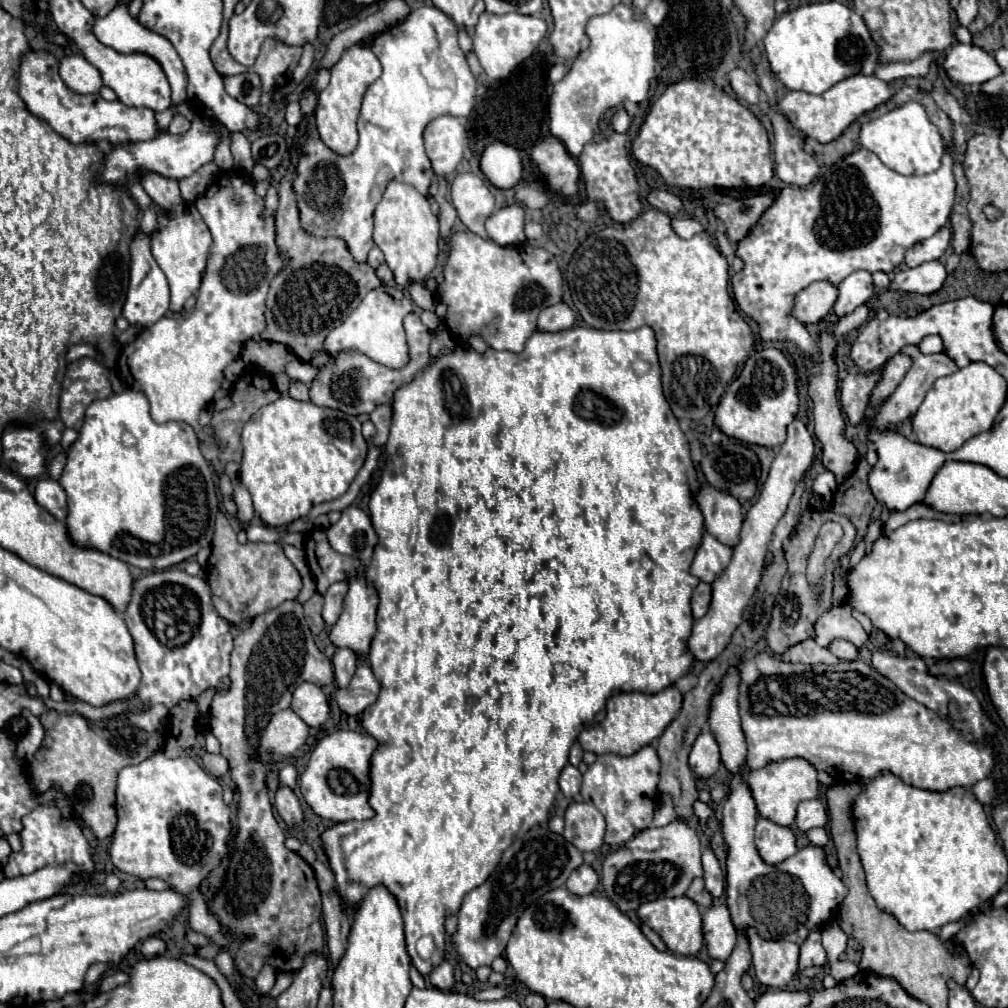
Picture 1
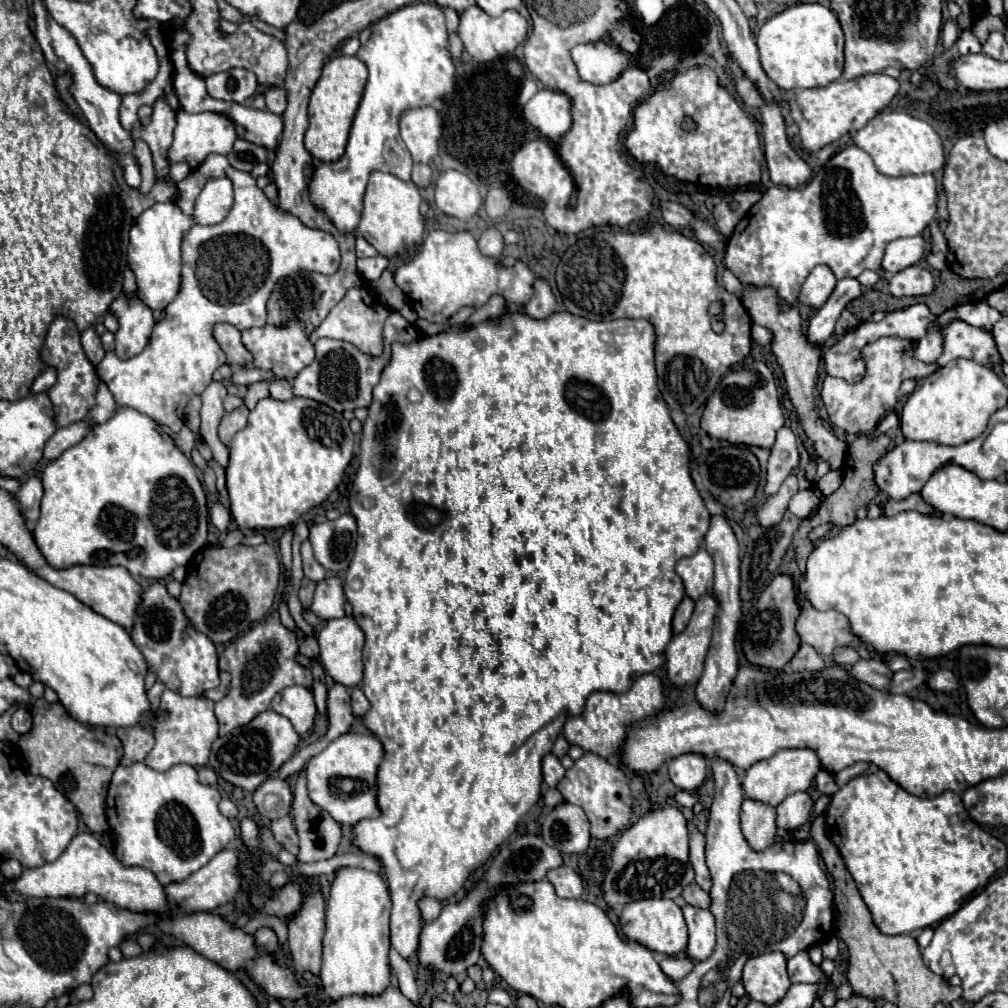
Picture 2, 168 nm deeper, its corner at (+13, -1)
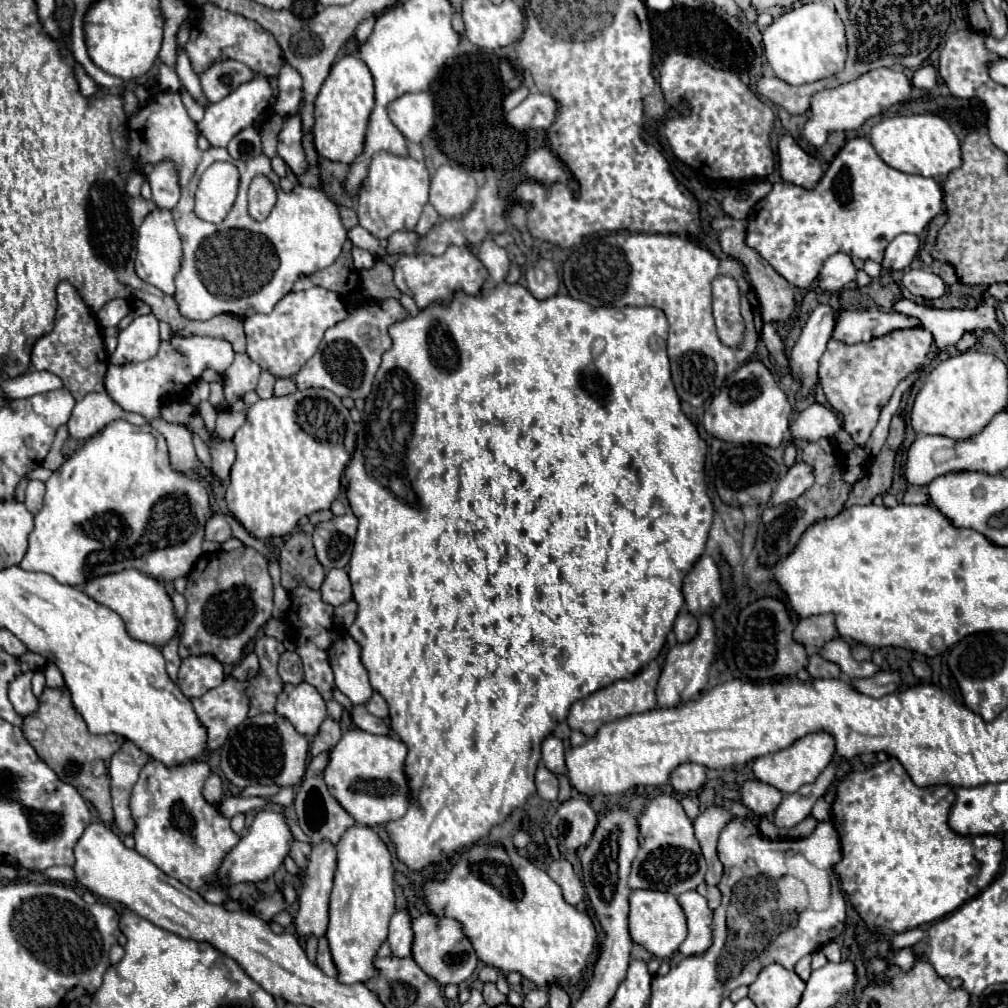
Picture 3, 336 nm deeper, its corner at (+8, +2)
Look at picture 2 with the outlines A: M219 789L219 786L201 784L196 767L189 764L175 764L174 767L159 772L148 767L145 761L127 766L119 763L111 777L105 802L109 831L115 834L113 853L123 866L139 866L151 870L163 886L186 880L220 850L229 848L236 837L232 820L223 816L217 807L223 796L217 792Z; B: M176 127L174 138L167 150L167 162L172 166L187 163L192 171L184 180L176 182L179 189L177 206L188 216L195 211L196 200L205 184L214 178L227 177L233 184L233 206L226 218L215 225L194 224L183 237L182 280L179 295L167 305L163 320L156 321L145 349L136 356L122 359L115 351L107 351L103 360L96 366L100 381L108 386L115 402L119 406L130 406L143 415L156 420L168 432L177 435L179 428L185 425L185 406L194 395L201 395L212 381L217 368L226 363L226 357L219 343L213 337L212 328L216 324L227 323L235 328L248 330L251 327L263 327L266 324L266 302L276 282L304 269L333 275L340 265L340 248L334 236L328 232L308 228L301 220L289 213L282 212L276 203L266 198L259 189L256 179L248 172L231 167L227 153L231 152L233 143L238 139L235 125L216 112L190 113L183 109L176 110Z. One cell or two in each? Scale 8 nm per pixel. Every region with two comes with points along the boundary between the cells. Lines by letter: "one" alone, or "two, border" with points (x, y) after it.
A: one
B: two, border (226, 157), (219, 153), (211, 153), (192, 169)

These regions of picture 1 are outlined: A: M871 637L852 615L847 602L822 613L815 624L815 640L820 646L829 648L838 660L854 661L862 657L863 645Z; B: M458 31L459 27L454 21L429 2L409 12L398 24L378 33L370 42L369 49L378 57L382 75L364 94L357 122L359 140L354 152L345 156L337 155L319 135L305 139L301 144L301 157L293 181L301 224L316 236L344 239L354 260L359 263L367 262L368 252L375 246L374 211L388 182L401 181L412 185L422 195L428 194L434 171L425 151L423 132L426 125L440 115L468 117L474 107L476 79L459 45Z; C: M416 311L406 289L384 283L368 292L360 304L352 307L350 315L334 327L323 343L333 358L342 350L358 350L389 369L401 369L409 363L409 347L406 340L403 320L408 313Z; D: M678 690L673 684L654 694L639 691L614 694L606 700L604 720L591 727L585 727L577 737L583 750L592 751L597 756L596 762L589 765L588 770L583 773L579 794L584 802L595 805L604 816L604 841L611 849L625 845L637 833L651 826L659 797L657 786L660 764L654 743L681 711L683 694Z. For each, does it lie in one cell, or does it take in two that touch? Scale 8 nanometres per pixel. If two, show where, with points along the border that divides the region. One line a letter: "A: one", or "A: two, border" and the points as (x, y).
A: two, border (829, 647), (836, 639), (845, 639), (862, 649)
B: one
C: one
D: two, border (653, 744), (645, 744), (628, 756), (622, 756), (614, 752), (606, 752), (597, 756)

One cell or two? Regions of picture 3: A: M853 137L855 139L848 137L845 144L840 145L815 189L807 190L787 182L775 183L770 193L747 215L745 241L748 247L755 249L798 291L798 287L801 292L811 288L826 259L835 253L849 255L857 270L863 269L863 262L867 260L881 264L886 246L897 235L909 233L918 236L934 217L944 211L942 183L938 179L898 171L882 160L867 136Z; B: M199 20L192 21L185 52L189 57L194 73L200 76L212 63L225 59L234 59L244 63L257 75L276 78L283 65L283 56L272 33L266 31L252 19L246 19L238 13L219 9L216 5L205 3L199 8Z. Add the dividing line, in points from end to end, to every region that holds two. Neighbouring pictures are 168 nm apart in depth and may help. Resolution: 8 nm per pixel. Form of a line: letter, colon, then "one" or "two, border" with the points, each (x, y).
A: one
B: one

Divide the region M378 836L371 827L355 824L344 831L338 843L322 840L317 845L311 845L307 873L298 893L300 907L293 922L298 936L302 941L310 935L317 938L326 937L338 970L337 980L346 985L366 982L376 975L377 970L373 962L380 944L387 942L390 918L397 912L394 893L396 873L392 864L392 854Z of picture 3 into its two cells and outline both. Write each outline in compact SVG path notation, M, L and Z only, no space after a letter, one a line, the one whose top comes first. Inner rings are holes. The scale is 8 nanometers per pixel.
M355 824L348 827L335 843L337 869L329 899L329 925L325 937L338 970L337 980L346 985L366 982L376 975L373 962L380 944L387 942L390 918L397 912L392 854L378 836L371 827Z
M322 840L317 845L311 845L307 873L301 882L298 893L299 909L294 924L298 936L305 941L310 935L317 938L326 936L329 925L329 899L333 888L333 877L337 869L337 849L331 841Z

